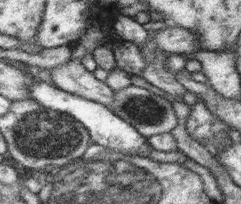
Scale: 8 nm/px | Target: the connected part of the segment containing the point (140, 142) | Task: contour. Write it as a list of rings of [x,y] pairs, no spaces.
[[[32,77],[30,98],[38,100],[44,107],[50,107],[56,111],[66,113],[76,120],[83,123],[83,126],[90,132],[91,139],[98,145],[102,145],[111,151],[120,151],[119,153],[139,153],[145,149],[151,149],[146,143],[146,138],[141,136],[133,124],[129,124],[122,116],[116,115],[110,107],[102,103],[84,99],[75,93],[64,91],[58,86],[47,84],[40,79]]]

